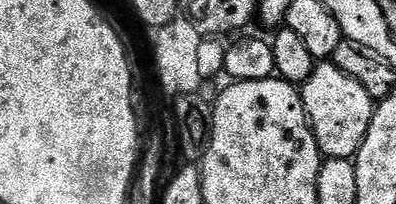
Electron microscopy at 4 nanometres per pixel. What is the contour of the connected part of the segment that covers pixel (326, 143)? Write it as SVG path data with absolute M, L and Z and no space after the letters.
M331 61L317 62L314 73L302 84L304 111L312 124L321 156L329 159L355 160L358 149L370 129L374 101L354 77L342 73Z

